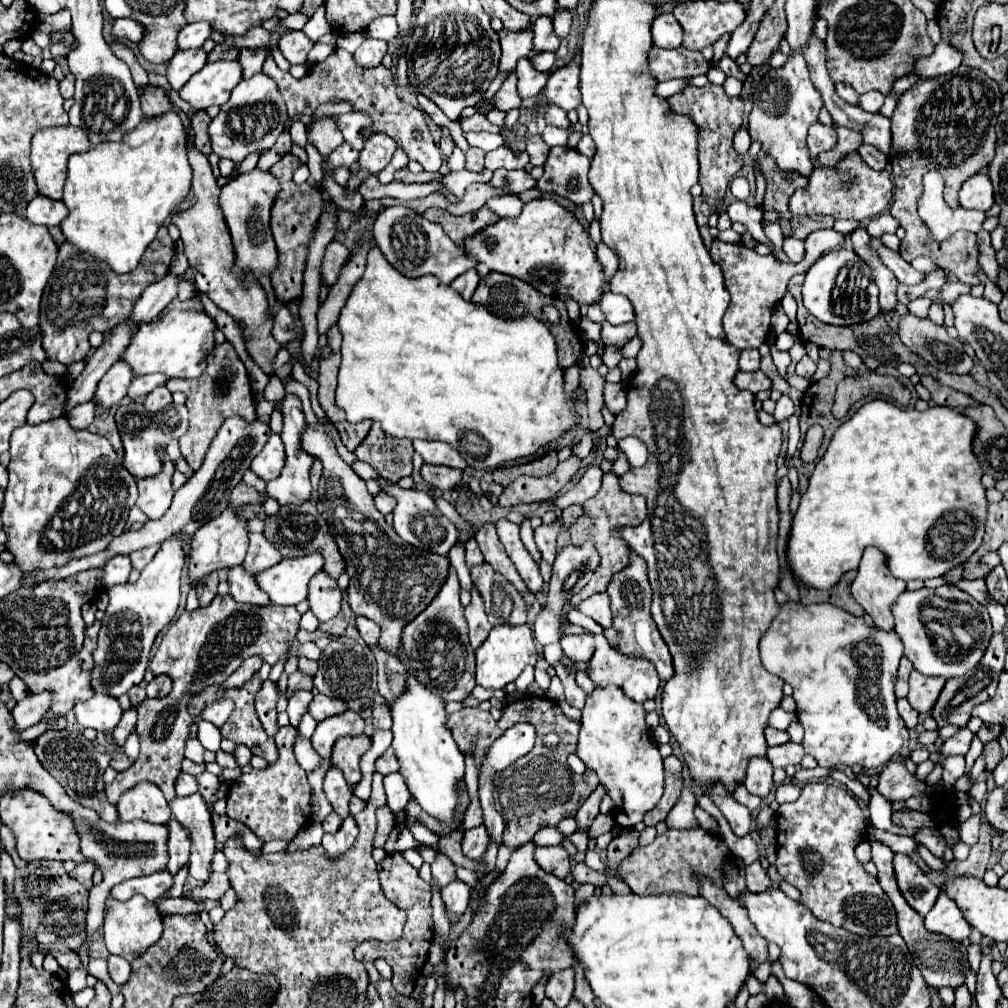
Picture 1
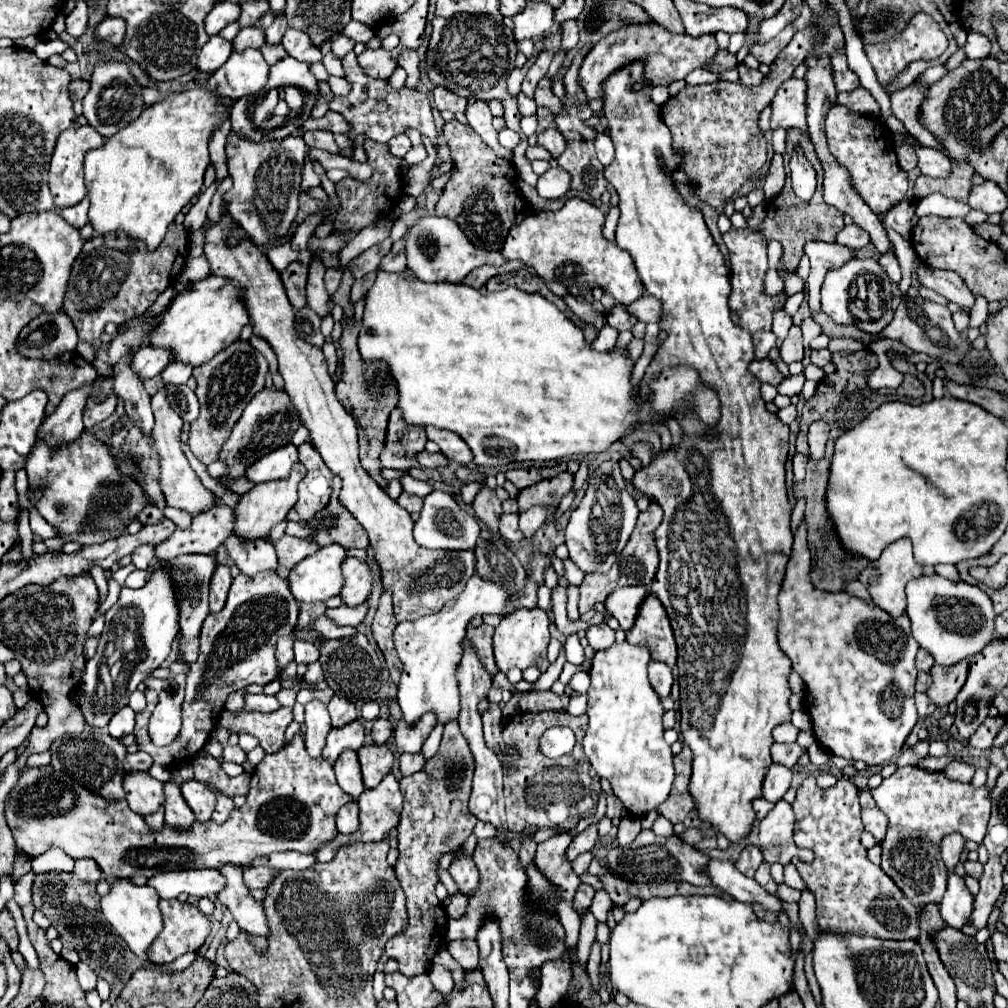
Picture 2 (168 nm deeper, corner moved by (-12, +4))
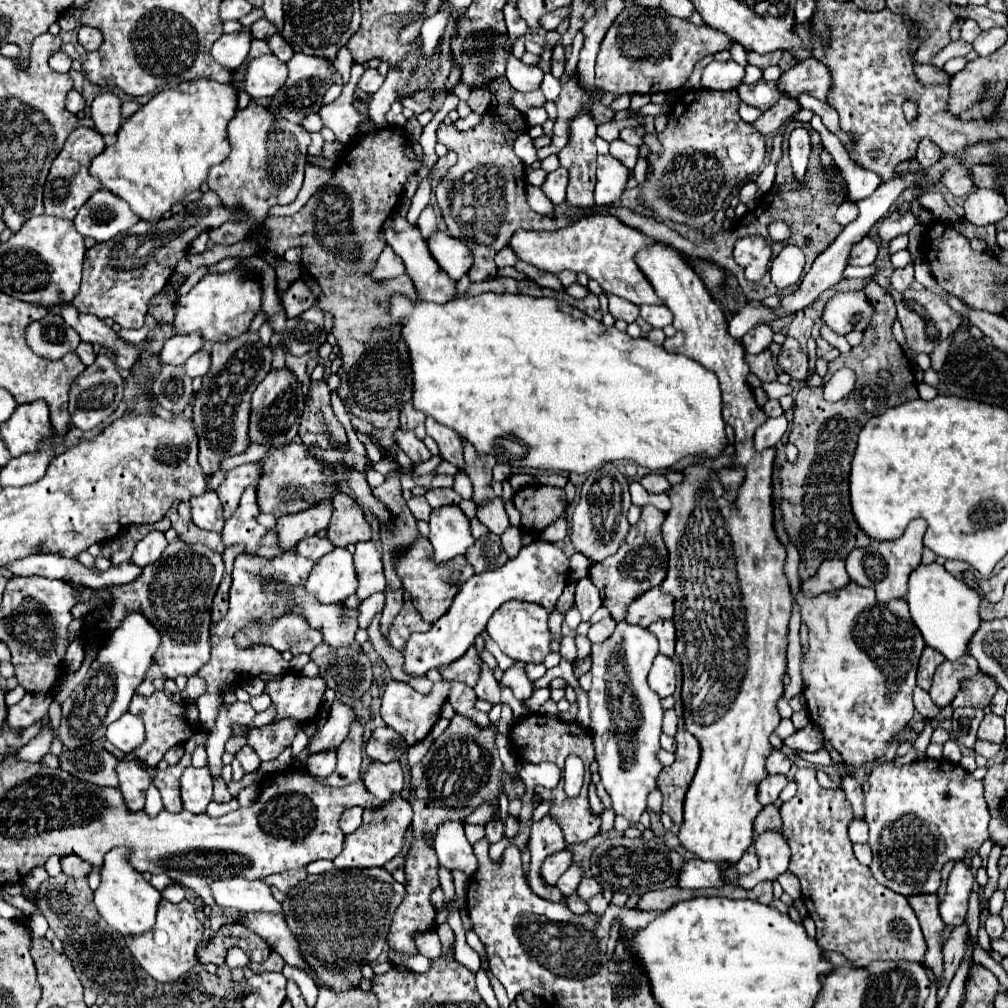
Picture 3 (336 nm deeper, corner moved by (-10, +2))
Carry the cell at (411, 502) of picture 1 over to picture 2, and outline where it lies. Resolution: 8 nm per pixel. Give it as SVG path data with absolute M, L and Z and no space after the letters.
M434 490L424 498L424 508L414 526L414 540L430 550L472 550L480 536L480 524L474 516L464 512L456 500L442 490Z

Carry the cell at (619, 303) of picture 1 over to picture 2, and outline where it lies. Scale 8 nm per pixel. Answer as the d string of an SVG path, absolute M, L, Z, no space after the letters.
M650 294L640 296L634 304L628 306L630 314L636 316L640 322L658 322L662 318L662 302Z

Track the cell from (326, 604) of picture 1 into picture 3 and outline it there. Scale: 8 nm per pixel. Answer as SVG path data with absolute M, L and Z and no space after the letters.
M372 542L356 544L354 566L356 566L356 576L358 576L356 596L360 600L366 600L368 596L376 592L384 592L386 580L382 572L382 556Z

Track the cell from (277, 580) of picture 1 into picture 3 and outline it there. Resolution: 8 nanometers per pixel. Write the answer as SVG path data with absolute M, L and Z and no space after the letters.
M334 548L324 558L320 558L304 584L308 594L316 594L316 598L324 604L344 602L356 592L356 586L358 580L352 554L346 548Z

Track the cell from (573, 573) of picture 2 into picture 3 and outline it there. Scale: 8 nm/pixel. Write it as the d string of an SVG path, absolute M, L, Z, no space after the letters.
M582 578L582 580L578 580L574 602L576 602L576 606L578 606L580 614L582 614L582 622L588 622L590 616L602 606L598 588L590 582L590 578Z

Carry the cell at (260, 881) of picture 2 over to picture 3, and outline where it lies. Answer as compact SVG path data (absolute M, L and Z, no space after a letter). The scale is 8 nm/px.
M296 868L296 870L280 872L278 876L268 876L268 878L264 878L264 882L268 882L268 886L276 886L278 890L286 892L288 888L292 888L294 884L298 884L304 878L306 878L306 870L304 868Z

